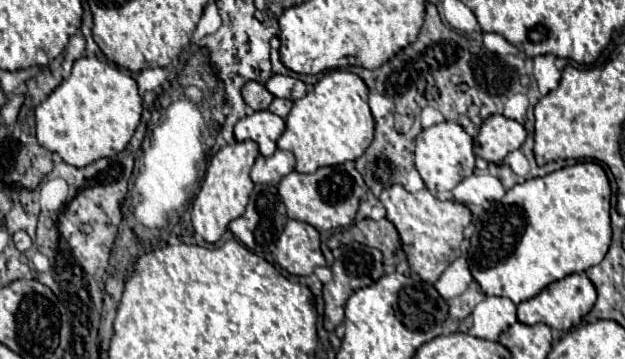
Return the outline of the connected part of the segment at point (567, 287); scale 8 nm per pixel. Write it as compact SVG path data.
M584 272L570 274L564 280L552 282L548 288L544 288L532 300L520 302L518 304L518 320L522 324L542 322L542 324L546 324L550 328L556 328L556 330L570 330L570 328L578 326L586 318L586 314L592 310L594 304L596 304L596 288L588 280L588 276Z

